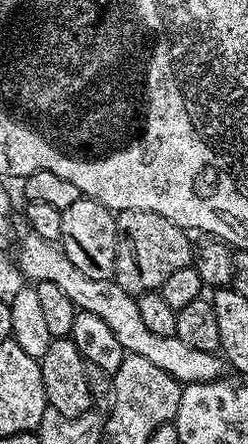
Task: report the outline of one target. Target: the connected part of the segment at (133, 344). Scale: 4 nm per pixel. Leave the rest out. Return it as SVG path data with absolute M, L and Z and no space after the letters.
M27 233L19 245L19 255L17 254L19 272L23 274L24 280L35 283L52 283L66 293L69 301L80 311L94 313L113 329L113 334L117 336L117 341L121 341L124 352L128 355L145 357L153 365L165 369L181 384L213 382L222 380L225 373L225 359L222 354L216 352L201 352L193 349L178 339L173 334L169 337L157 337L157 333L149 330L149 325L145 325L145 320L141 318L141 313L137 309L137 298L134 295L127 295L121 285L115 283L114 278L110 279L90 279L69 261L69 257L56 244L45 241L40 235Z

